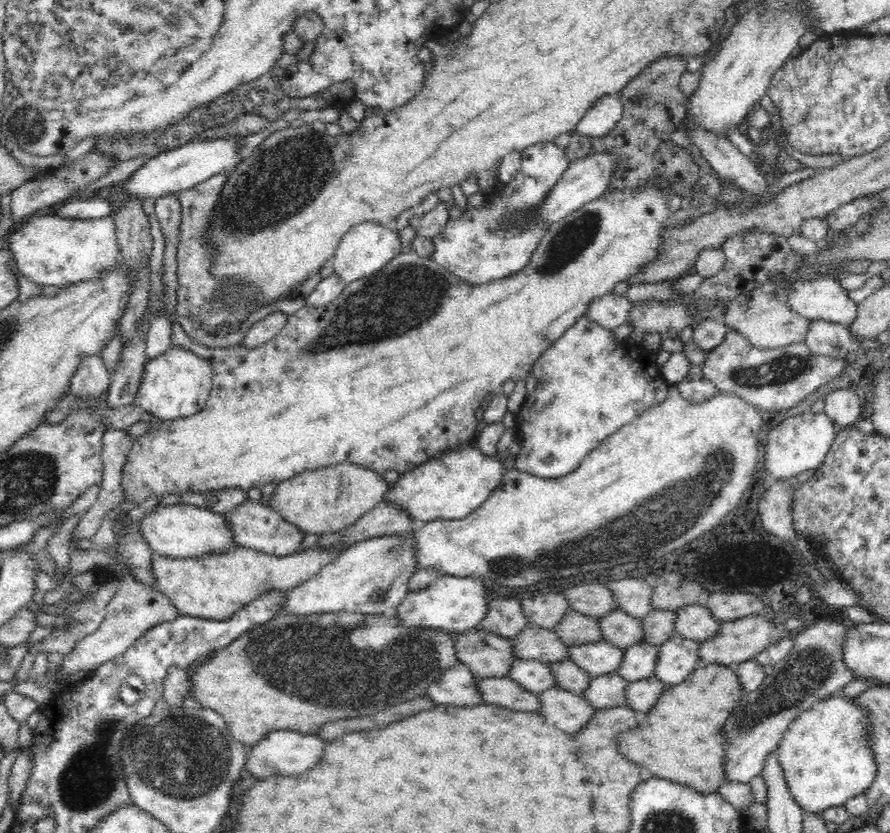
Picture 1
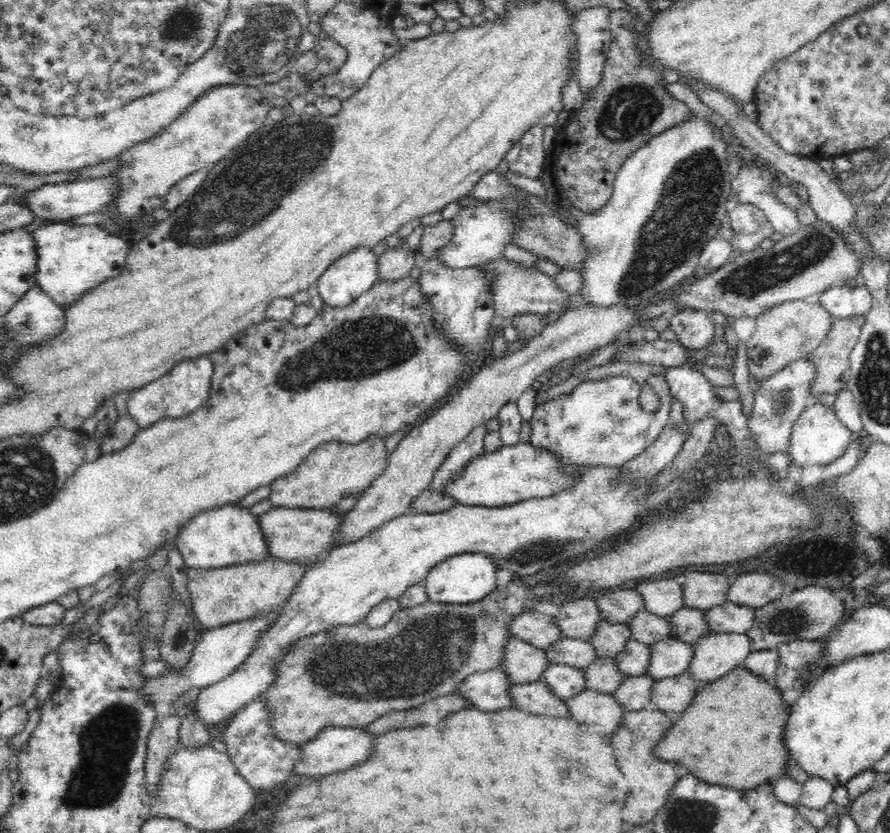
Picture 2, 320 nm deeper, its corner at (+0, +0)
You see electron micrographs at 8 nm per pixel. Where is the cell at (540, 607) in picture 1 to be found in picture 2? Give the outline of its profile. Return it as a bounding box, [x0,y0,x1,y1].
[556,594,601,641]

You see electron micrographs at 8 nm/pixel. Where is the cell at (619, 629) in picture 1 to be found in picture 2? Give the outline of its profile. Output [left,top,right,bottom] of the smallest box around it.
[628,609,672,645]

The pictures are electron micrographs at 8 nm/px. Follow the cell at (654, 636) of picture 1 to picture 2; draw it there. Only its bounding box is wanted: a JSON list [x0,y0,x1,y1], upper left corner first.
[670,607,709,645]

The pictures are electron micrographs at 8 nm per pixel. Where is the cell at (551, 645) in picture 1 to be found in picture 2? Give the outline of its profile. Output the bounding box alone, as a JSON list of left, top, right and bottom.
[544,637,597,669]

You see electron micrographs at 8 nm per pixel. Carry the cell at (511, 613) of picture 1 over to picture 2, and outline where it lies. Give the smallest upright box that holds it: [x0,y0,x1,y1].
[508,609,564,650]

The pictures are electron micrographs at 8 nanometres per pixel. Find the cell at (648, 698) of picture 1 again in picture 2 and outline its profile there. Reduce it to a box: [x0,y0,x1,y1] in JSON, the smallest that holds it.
[650,671,700,722]

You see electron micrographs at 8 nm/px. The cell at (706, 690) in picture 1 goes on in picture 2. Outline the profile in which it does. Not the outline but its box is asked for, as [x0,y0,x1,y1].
[656,666,790,789]

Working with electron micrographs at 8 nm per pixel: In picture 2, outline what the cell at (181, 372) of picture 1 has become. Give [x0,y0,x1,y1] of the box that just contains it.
[127,355,214,429]

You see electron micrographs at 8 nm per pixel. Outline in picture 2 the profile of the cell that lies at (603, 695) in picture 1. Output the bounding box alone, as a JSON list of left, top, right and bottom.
[612,674,654,711]

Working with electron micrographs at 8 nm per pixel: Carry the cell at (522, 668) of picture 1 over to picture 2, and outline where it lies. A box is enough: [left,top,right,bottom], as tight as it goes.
[542,663,586,701]

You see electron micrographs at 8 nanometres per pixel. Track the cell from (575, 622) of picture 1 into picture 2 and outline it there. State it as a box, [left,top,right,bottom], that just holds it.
[588,619,631,658]

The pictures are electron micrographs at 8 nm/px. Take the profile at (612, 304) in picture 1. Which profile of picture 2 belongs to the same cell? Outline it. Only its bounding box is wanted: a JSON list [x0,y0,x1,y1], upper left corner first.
[479,256,571,325]

